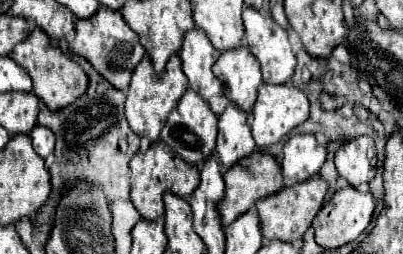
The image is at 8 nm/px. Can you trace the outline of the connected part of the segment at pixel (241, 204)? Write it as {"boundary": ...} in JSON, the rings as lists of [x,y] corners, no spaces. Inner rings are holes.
{"boundary":[[[256,151],[250,157],[236,163],[232,169],[228,169],[224,173],[224,181],[226,181],[226,199],[222,199],[218,205],[222,225],[232,223],[236,217],[246,213],[248,209],[252,209],[258,199],[274,195],[276,191],[280,191],[284,187],[284,179],[280,179],[280,163],[274,155],[270,155],[266,151]]]}

